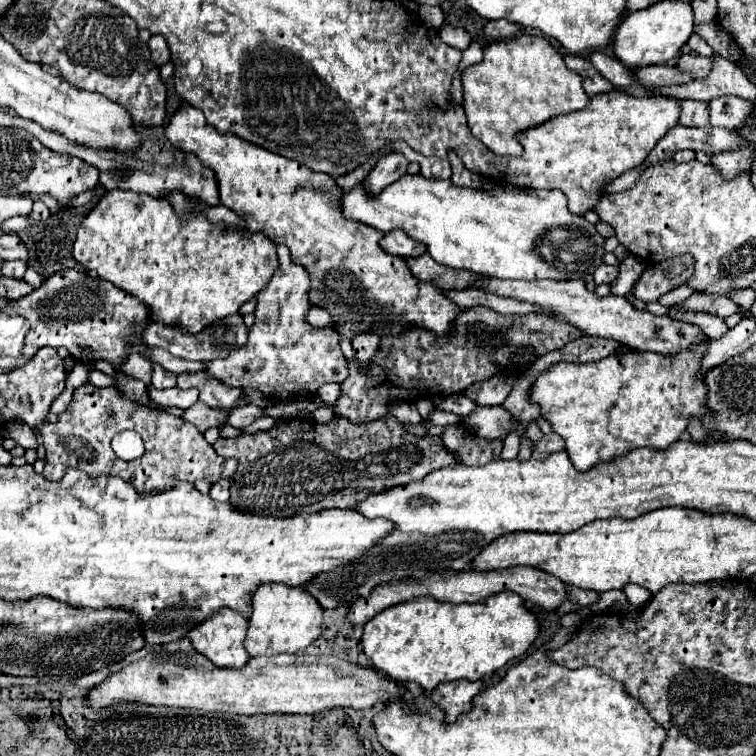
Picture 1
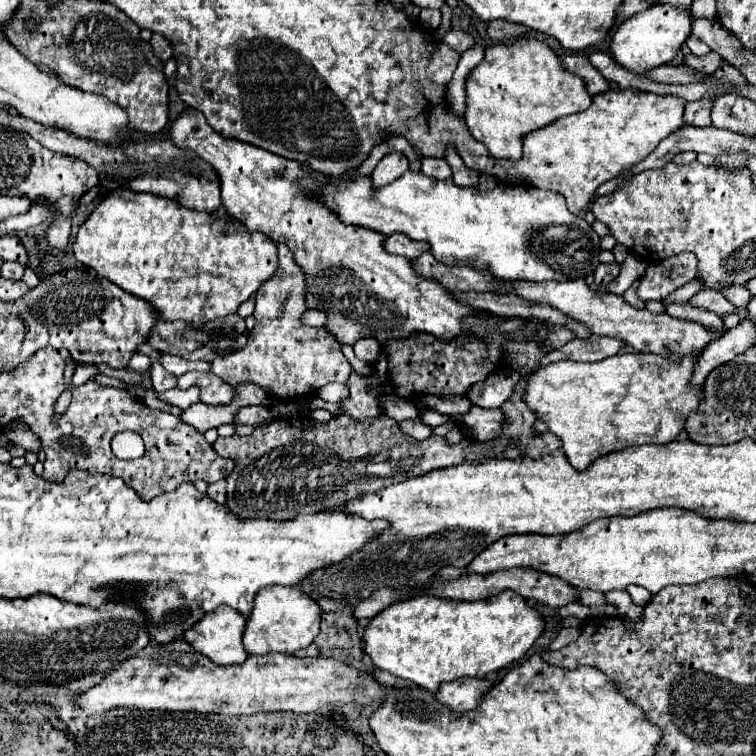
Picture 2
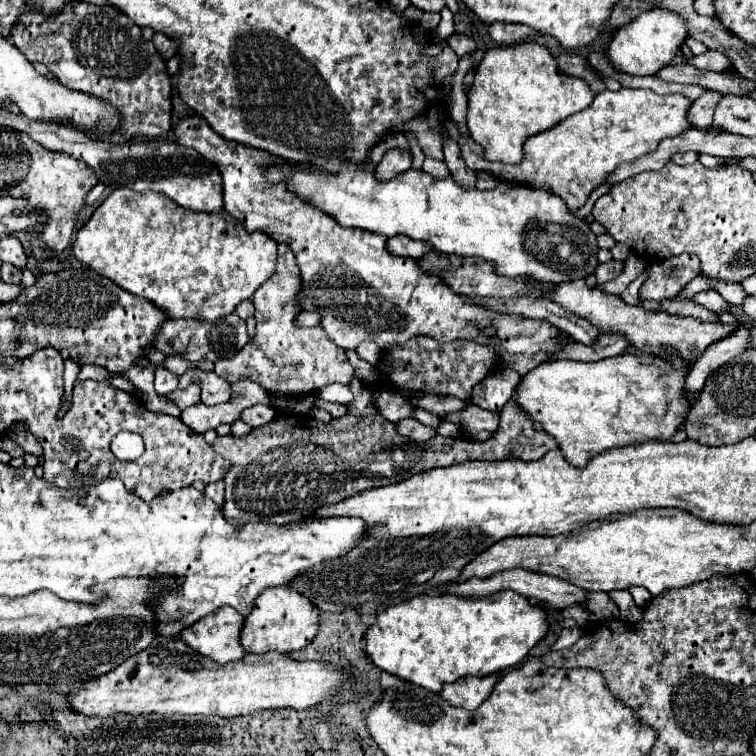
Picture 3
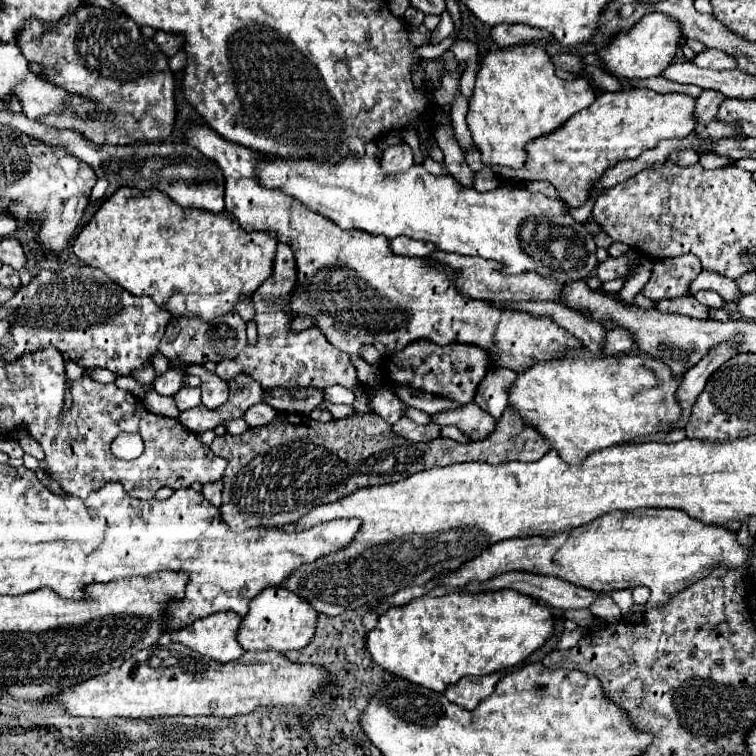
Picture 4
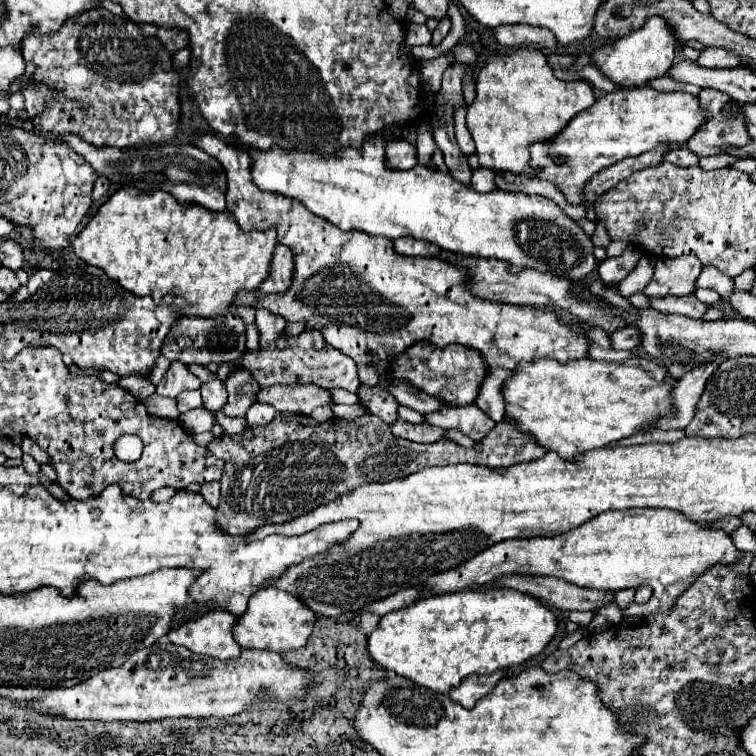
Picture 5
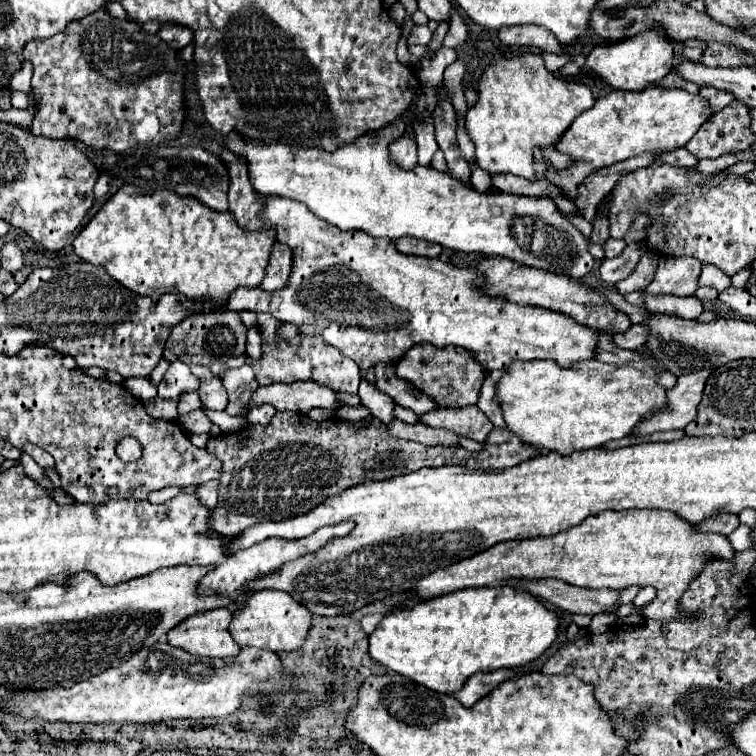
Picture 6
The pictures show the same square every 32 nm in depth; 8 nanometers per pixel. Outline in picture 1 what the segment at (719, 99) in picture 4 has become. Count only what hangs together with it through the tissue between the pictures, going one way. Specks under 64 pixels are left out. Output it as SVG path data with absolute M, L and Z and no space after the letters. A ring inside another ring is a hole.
M682 100L682 116L680 124L684 126L708 126L708 102Z

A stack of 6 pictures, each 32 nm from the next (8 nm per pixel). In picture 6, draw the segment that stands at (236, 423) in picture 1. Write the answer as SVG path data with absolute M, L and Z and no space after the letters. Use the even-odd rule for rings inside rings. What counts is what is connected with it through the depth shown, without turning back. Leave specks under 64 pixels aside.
M264 404L260 408L252 408L252 412L248 414L248 422L250 424L270 424L274 414L276 414L276 408L270 404Z

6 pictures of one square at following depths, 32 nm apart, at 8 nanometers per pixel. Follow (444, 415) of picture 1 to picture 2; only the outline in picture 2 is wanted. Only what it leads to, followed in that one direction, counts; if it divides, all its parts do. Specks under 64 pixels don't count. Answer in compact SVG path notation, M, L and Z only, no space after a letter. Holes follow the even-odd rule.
M418 410L418 418L424 422L424 424L428 424L428 426L440 426L440 424L444 424L444 422L448 422L448 420L452 420L450 416L444 416L444 414L438 414L438 412L432 412L432 410Z

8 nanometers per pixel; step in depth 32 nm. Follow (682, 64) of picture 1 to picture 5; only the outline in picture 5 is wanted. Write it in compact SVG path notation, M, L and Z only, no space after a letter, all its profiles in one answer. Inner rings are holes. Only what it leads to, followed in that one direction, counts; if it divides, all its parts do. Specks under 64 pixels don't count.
M708 46L702 50L696 64L710 66L710 68L736 68L736 66L740 66L740 56L736 56L734 52L728 52L720 46Z

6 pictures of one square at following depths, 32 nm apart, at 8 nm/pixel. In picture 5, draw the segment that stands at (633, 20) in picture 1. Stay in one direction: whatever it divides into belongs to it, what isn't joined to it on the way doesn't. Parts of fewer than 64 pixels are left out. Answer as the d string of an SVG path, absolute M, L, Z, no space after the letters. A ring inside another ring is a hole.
M652 16L652 20L644 24L640 32L632 32L632 36L624 36L608 46L596 48L590 54L590 64L620 88L640 88L670 70L674 64L674 44L676 36L672 36L672 30L664 28L664 20L656 20L656 16Z

